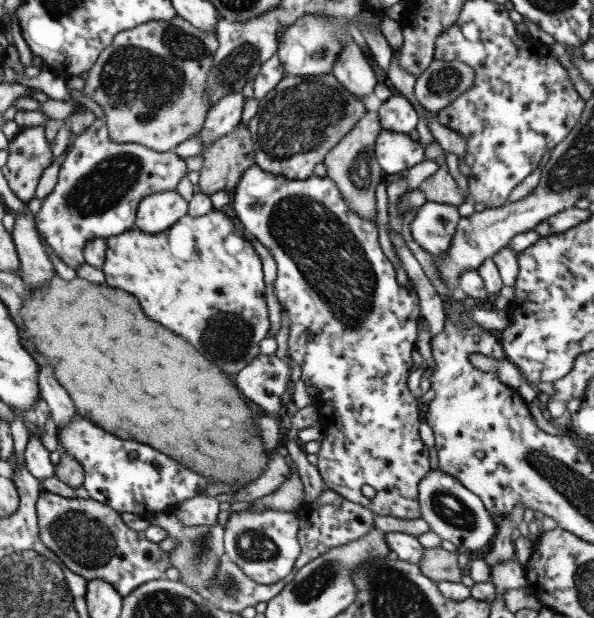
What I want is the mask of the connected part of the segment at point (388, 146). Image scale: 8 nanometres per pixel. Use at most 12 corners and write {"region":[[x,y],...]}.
{"region":[[383,129],[375,155],[384,175],[404,175],[425,160],[409,134]]}

